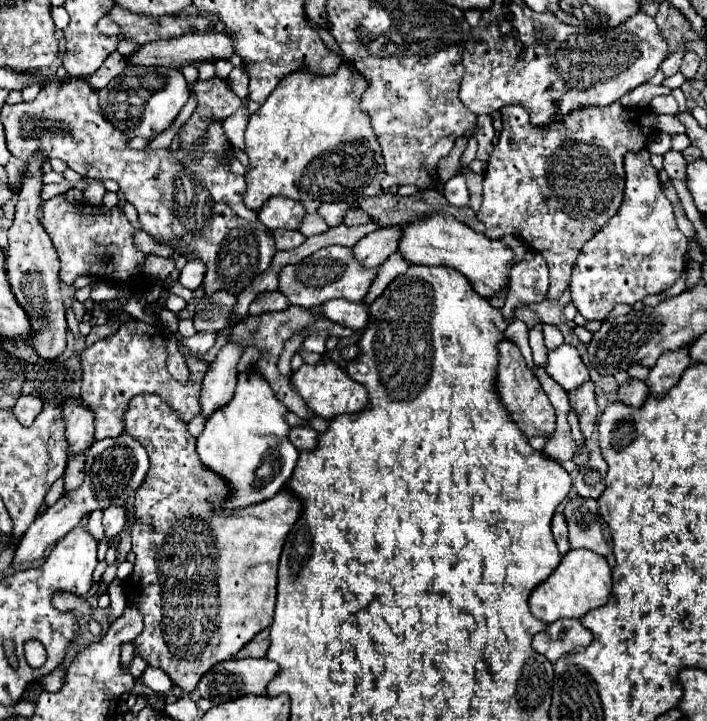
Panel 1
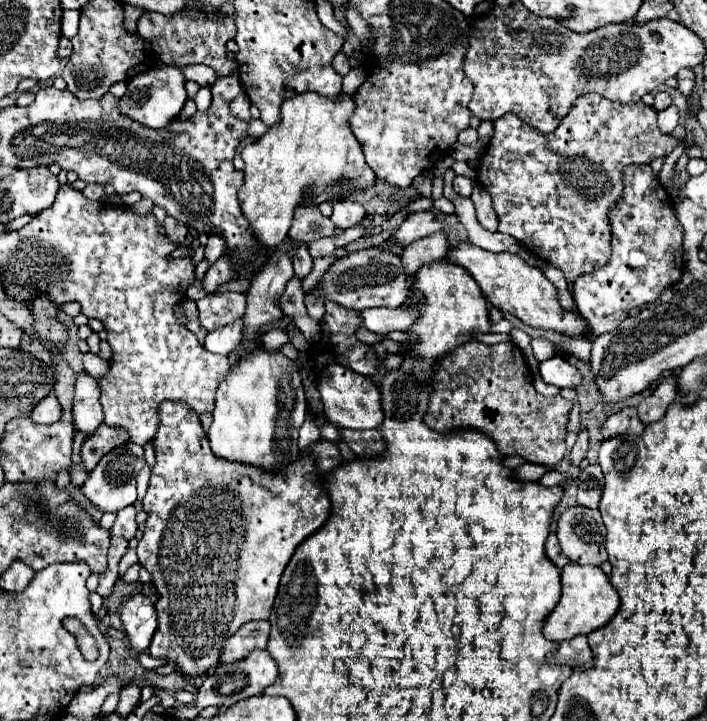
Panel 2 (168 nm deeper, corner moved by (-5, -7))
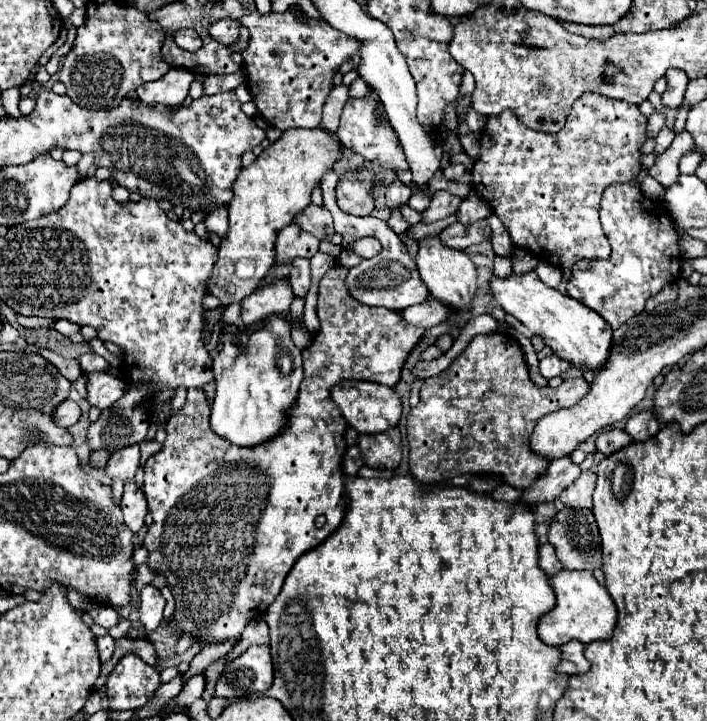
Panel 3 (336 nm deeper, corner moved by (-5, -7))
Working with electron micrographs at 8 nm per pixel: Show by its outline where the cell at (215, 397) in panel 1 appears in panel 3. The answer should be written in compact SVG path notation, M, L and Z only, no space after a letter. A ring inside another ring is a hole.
M290 223L278 233L276 261L290 261L296 257L310 259L318 251L318 245L320 245L320 241L312 233L306 233L302 229L298 229L298 225Z

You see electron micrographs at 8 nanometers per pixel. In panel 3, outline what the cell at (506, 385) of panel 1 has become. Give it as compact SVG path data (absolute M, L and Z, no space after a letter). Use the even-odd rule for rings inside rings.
M502 331L478 335L444 373L424 381L420 389L420 403L408 413L406 429L410 443L410 473L424 485L426 481L444 481L466 473L492 475L502 483L524 491L540 475L544 475L546 467L550 465L550 461L536 457L528 447L536 421L548 413L576 405L588 391L590 389L584 377L564 379L564 383L556 389L534 385L528 377L528 365L524 361L522 347L512 335Z

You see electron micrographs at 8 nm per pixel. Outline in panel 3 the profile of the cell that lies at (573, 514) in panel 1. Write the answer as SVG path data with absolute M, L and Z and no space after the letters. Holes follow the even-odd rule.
M562 509L556 513L554 521L548 529L548 543L554 545L556 555L564 569L588 569L594 571L602 567L602 549L600 549L600 533L590 509Z

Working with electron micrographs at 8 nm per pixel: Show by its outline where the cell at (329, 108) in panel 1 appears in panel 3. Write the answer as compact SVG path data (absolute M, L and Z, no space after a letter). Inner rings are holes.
M288 129L276 143L270 143L250 167L240 171L234 183L234 199L228 205L230 229L226 233L226 239L222 239L220 243L220 257L208 287L210 295L216 295L222 301L222 305L230 305L242 301L244 297L252 295L258 289L260 281L276 261L274 247L278 231L290 225L292 217L310 205L314 185L318 183L318 179L322 179L326 171L334 167L338 157L340 157L340 141L336 139L336 135L326 133L322 129Z

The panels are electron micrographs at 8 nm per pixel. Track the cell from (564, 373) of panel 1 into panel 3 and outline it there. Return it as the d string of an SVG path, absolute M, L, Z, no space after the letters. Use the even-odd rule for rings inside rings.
M548 355L540 361L540 373L544 379L550 379L550 377L558 377L562 375L570 365L566 361L560 361L560 357L556 355Z

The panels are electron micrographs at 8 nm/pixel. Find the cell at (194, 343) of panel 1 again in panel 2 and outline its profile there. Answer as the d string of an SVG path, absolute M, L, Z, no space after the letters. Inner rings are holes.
M234 321L226 327L220 327L216 331L210 331L204 339L204 347L210 351L210 353L220 353L220 355L230 355L238 341L242 337L242 321Z

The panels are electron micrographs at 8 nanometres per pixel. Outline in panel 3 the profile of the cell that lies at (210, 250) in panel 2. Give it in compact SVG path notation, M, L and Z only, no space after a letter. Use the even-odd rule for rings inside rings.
M226 205L214 209L214 211L204 219L204 223L206 223L206 229L208 229L208 231L214 231L214 233L218 233L220 237L224 237L226 231L228 231L228 213L226 213Z

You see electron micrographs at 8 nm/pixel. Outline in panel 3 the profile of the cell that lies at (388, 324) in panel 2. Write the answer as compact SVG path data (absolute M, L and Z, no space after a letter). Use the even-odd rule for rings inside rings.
M430 299L426 303L404 309L402 317L404 317L404 321L408 321L408 323L412 323L416 327L430 329L430 327L434 327L438 323L444 323L450 317L450 309L446 309L446 305L440 305L440 301Z

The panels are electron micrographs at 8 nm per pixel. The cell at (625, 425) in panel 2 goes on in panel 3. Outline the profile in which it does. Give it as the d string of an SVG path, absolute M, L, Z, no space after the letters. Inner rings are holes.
M624 429L604 431L604 433L600 433L600 435L596 437L596 449L598 449L600 453L604 453L606 457L608 457L610 453L616 453L618 449L630 445L630 443L632 443L632 439L630 439L628 433L624 433Z

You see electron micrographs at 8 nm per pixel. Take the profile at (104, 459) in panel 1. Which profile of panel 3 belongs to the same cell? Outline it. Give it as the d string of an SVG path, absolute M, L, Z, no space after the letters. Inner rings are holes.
M130 445L126 449L116 451L110 457L110 461L106 465L106 475L108 477L120 477L126 481L126 479L134 477L138 465L140 465L140 449L138 449L138 445Z

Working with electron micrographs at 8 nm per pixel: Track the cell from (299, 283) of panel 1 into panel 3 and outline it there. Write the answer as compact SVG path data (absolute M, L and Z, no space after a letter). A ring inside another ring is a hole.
M374 217L360 219L360 225L372 225L372 229L382 229L382 251L380 255L372 259L364 259L360 265L348 271L346 283L348 283L350 295L364 305L380 305L380 307L398 309L398 311L430 299L430 291L426 289L426 285L422 285L422 279L418 277L416 263L408 255L406 245L398 239L398 235L384 221Z

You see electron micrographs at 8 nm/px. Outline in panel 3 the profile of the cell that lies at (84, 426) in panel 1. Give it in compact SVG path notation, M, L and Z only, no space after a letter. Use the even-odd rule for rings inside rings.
M88 373L86 375L88 403L100 409L114 405L124 395L124 383L110 373Z

